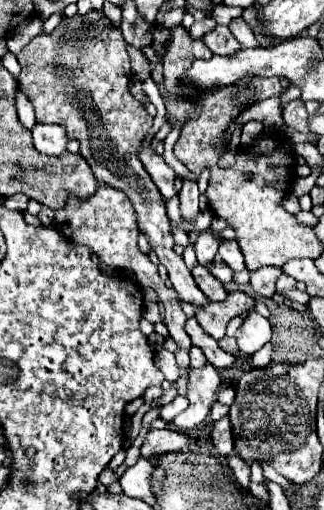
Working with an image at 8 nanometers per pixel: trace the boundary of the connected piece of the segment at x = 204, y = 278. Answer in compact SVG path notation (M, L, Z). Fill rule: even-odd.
M196 266L196 268L192 270L192 276L194 276L198 288L206 294L206 298L210 298L212 302L222 302L222 300L226 300L228 292L224 290L222 282L218 282L218 278L214 278L214 276L208 272L208 268Z

